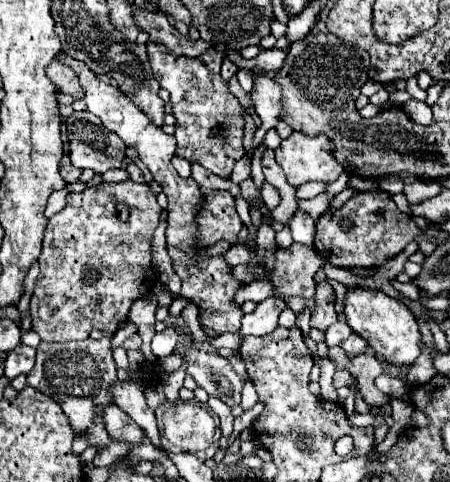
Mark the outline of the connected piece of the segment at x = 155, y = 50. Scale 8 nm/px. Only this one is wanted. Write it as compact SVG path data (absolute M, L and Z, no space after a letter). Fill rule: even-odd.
M146 42L148 46L148 58L154 72L154 78L162 88L170 92L172 100L172 112L178 118L176 124L176 140L178 148L176 154L186 158L188 162L198 162L216 176L228 178L236 160L244 156L244 122L242 106L236 100L236 96L230 92L228 82L220 76L220 66L224 60L224 54L218 48L210 48L204 52L204 56L198 56L196 60L186 56L172 54L164 44L160 42ZM222 126L224 138L214 138L210 132Z

